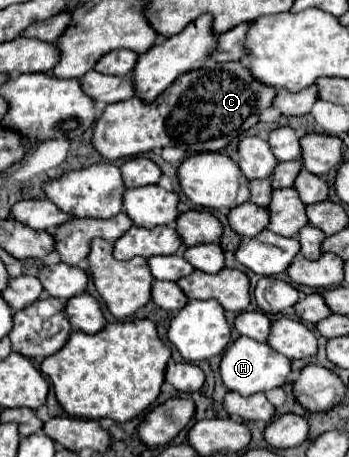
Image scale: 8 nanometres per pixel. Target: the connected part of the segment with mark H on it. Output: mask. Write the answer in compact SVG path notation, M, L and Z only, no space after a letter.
M238 337L222 355L220 361L220 377L226 389L236 391L240 395L254 395L260 391L270 391L280 387L290 373L288 357L276 353L268 343L254 341L250 337Z

